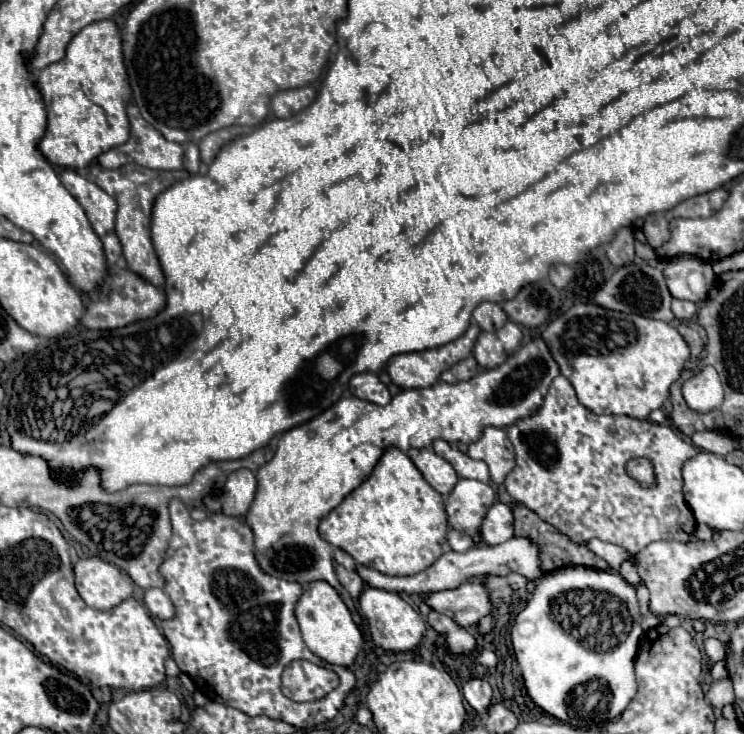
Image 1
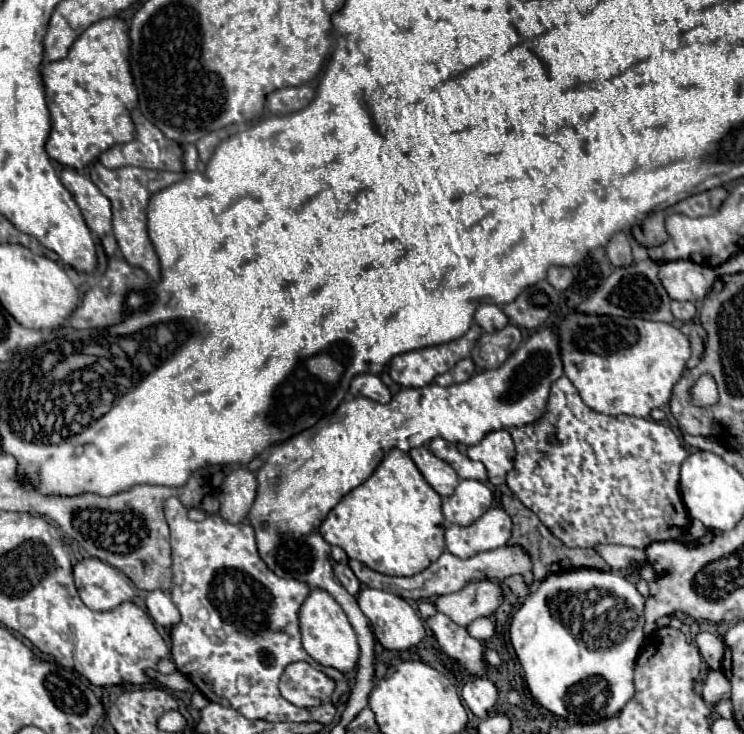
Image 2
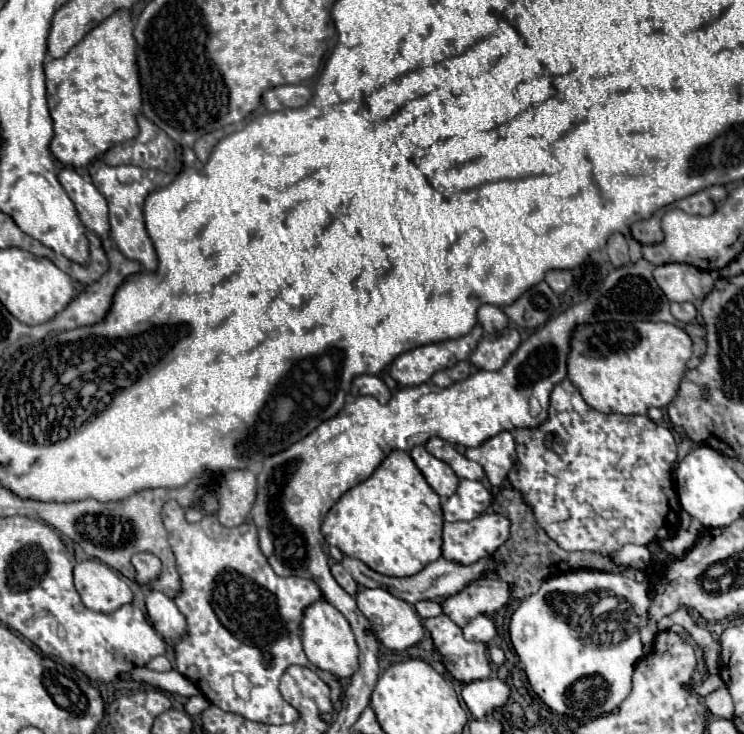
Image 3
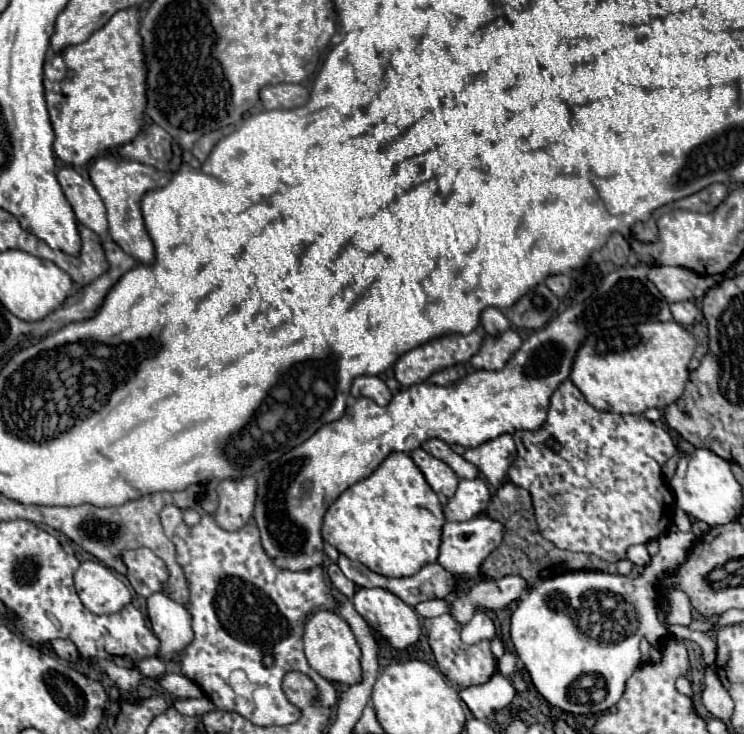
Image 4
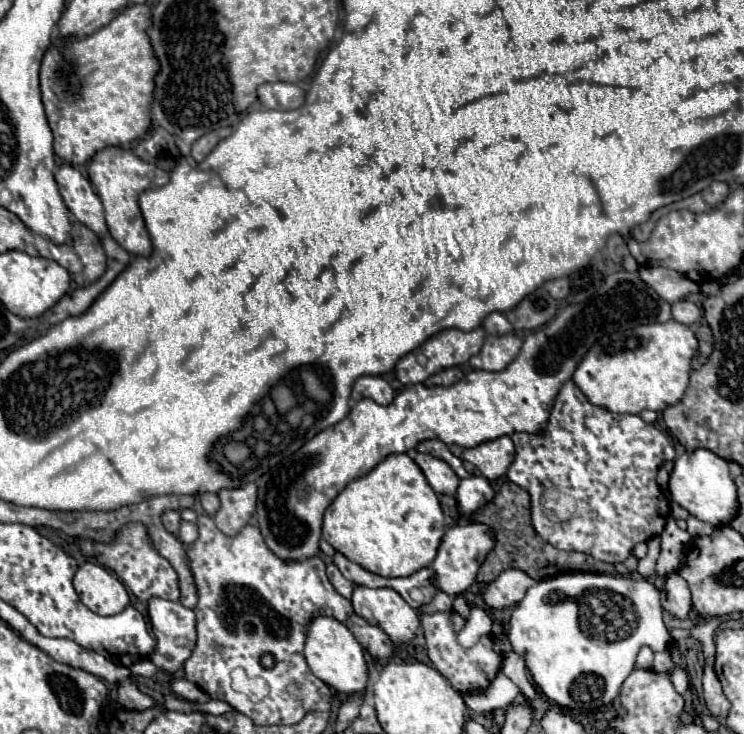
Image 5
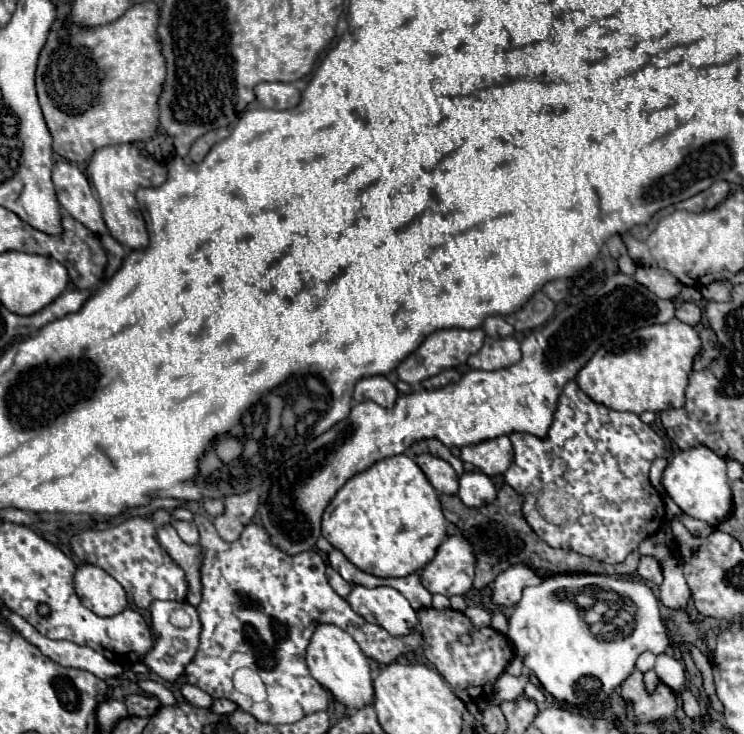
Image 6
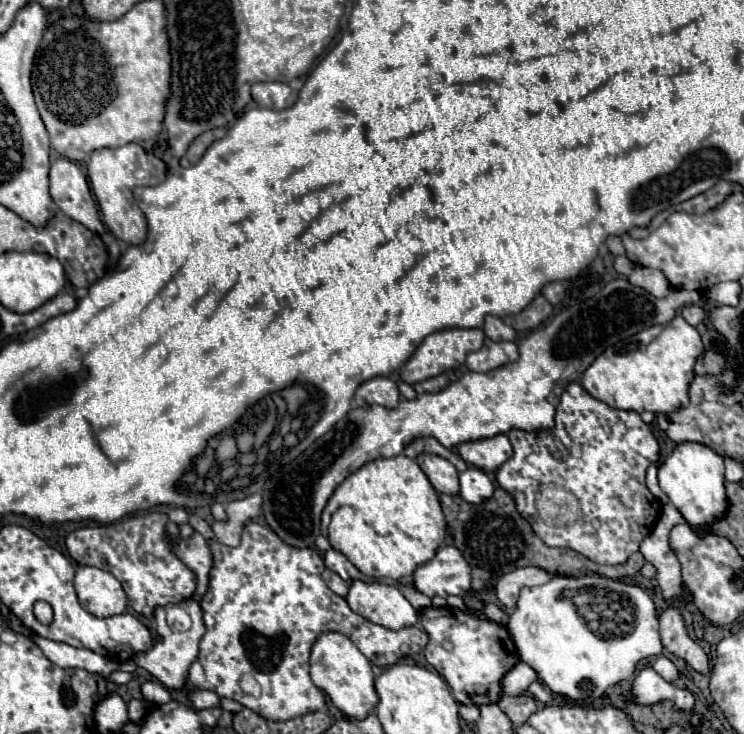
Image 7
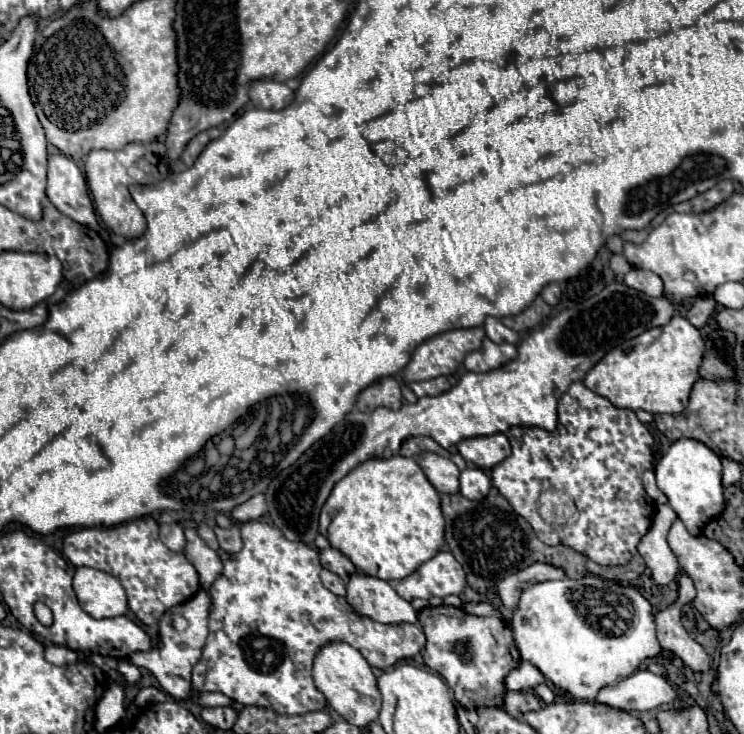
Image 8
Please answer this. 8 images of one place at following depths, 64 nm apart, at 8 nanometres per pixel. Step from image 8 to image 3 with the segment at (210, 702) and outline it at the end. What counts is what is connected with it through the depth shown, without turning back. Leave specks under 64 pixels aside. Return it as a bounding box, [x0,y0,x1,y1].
[122,668,200,696]

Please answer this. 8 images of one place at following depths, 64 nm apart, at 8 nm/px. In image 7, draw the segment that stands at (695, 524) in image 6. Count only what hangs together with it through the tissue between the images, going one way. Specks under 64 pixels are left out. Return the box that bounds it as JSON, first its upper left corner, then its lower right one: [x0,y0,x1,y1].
[640,504,686,604]

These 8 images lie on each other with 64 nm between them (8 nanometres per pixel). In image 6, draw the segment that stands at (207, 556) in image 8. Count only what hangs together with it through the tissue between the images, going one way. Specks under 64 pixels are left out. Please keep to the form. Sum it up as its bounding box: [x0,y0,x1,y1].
[158,526,202,606]

